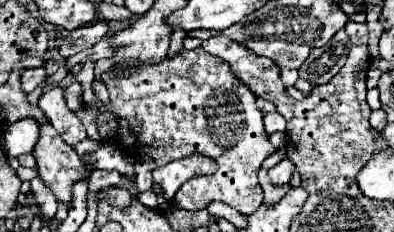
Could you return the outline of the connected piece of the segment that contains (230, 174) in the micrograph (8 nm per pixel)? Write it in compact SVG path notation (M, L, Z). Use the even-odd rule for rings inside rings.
M194 48L180 50L176 56L164 58L158 66L150 66L150 70L140 70L138 74L124 75L118 70L108 70L102 74L102 80L106 82L110 92L110 106L106 108L100 102L96 102L96 106L118 116L120 126L115 138L122 138L122 148L133 149L135 143L135 155L138 152L140 158L150 156L158 166L178 160L182 156L190 156L194 152L202 152L218 162L216 174L188 180L176 192L174 202L178 208L202 210L208 202L220 200L236 208L240 214L252 214L254 210L258 210L264 200L262 188L258 184L258 170L262 162L272 152L276 152L276 148L266 138L262 112L256 106L256 96L250 92L248 86L244 86L242 80L234 76L228 62L222 62L218 56L212 56L202 48Z

